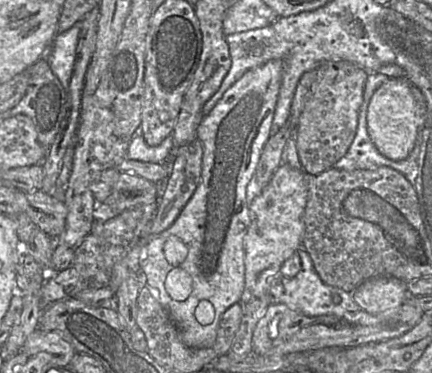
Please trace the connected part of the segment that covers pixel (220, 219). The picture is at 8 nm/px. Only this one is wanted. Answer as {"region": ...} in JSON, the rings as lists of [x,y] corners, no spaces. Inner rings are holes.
{"region":[[[273,59],[248,70],[224,93],[210,113],[202,118],[197,128],[198,139],[203,146],[200,183],[175,222],[162,233],[151,236],[143,244],[140,258],[143,283],[155,293],[157,300],[179,329],[182,342],[189,348],[211,347],[217,337],[221,316],[241,299],[245,286],[244,236],[250,224],[246,187],[255,172],[263,147],[271,135],[283,69],[283,60]],[[170,236],[178,237],[187,247],[187,256],[179,266],[169,264],[164,256],[164,243]],[[177,268],[185,271],[191,279],[191,292],[183,301],[173,300],[165,289],[167,275]],[[202,300],[210,302],[214,308],[214,318],[207,325],[201,325],[195,318],[195,308]]]}

